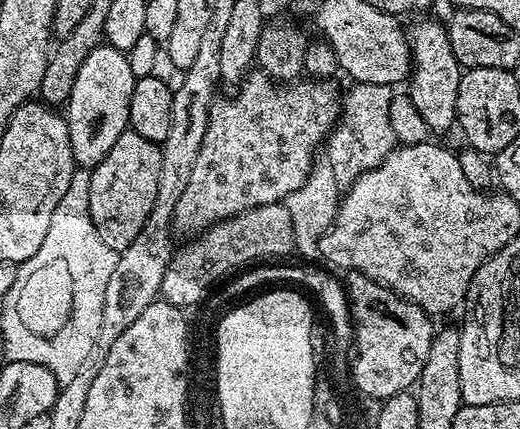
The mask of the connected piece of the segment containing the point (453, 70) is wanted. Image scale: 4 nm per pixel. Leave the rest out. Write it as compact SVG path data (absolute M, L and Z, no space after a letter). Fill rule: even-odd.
M423 20L415 29L410 29L409 43L413 67L409 77L409 95L413 106L428 124L430 131L447 132L456 127L455 111L457 110L457 86L461 69L449 46L446 27L435 20Z

